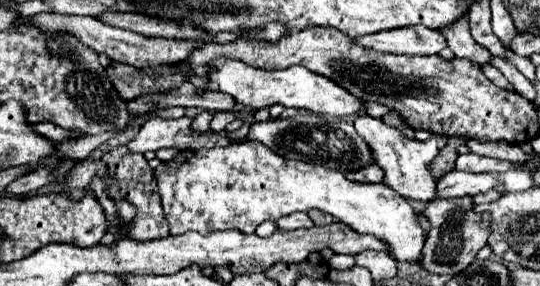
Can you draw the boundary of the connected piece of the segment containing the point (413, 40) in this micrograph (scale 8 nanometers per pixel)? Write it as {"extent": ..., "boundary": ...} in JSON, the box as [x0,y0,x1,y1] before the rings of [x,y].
{"extent":[355,25,447,55],"boundary":[[[423,25],[401,27],[395,31],[381,31],[375,35],[357,37],[355,41],[375,51],[397,55],[435,55],[447,47],[447,41],[437,29],[429,29]]]}

